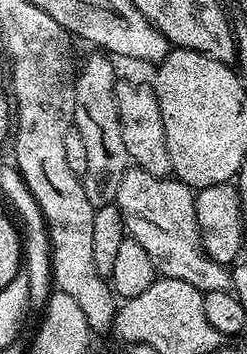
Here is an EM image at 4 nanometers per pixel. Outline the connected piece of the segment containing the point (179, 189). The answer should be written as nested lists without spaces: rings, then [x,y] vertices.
[[[129,169],[121,181],[121,189],[117,189],[114,204],[123,214],[123,226],[126,234],[135,239],[137,245],[141,245],[141,249],[145,249],[145,253],[149,253],[149,261],[153,261],[156,272],[162,278],[189,281],[189,285],[193,285],[198,291],[204,293],[226,291],[231,287],[231,273],[224,264],[213,261],[203,250],[195,213],[195,196],[196,192],[192,187],[187,183],[182,183],[180,179]]]

